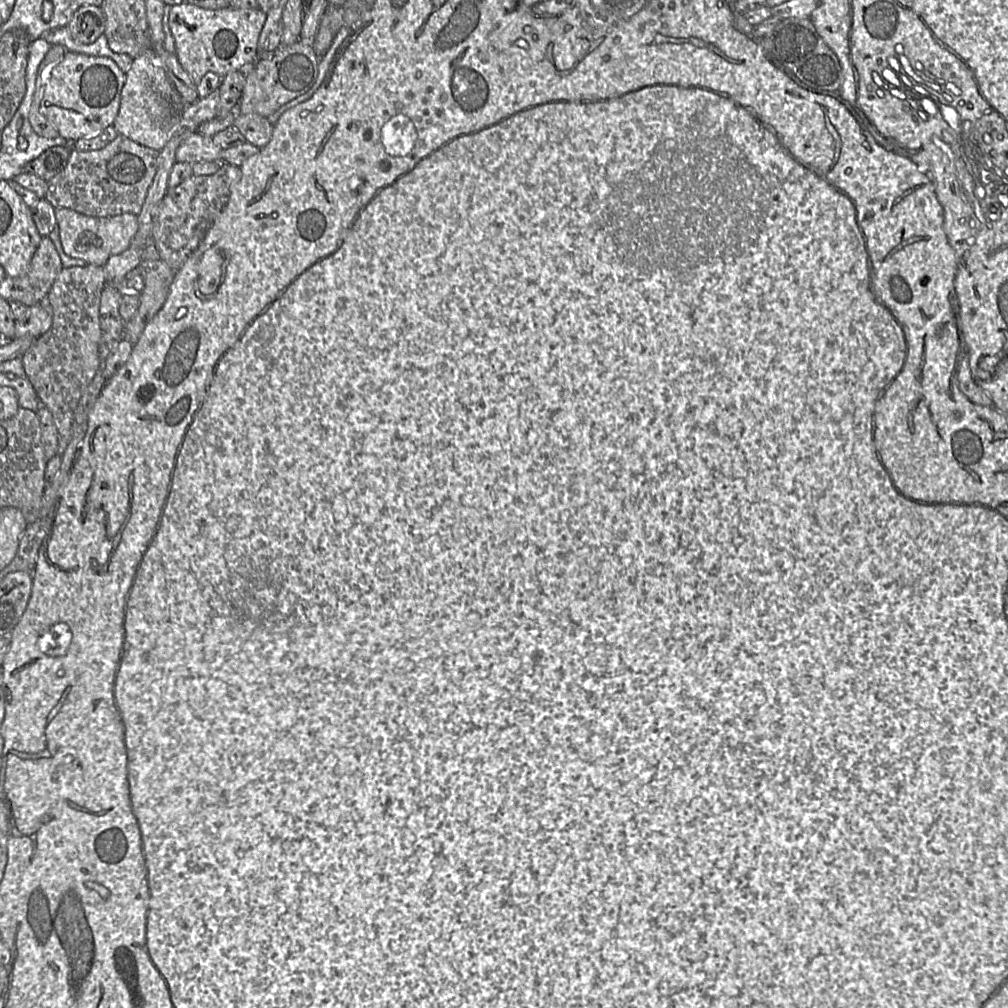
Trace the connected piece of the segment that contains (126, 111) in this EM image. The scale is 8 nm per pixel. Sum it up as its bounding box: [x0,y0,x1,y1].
[112,48,187,152]

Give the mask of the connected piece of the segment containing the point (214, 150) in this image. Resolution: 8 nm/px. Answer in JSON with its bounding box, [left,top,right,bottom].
[176,132,223,164]

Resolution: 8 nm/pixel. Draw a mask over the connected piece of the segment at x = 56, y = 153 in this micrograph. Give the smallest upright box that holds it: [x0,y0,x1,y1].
[23,145,72,182]

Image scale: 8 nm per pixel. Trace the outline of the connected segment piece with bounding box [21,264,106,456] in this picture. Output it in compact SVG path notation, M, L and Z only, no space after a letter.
M87 264L63 268L46 299L52 310L51 328L39 336L21 356L25 374L42 406L52 413L58 432L58 454L62 456L72 436L72 424L78 403L101 368L99 342L100 300L106 284L104 267Z

